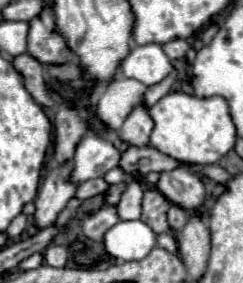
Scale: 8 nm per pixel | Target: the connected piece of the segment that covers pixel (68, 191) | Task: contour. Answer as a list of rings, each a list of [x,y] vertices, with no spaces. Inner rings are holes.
[[[62,164],[58,170],[52,170],[46,176],[46,180],[40,184],[34,200],[34,206],[36,206],[34,226],[38,230],[44,230],[50,224],[54,224],[60,210],[76,194],[76,186],[68,182],[68,176],[70,176],[70,166]]]

